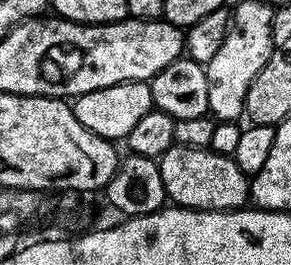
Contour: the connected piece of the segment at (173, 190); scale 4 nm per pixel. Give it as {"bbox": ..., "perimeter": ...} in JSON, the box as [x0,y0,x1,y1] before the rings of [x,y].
{"bbox":[159,146,250,210],"perimeter":[[[171,146],[159,158],[167,201],[185,210],[238,210],[249,201],[250,178],[229,155],[213,150]]]}

